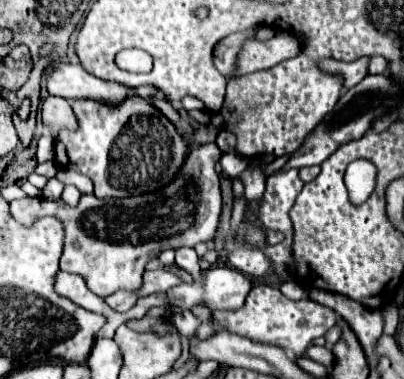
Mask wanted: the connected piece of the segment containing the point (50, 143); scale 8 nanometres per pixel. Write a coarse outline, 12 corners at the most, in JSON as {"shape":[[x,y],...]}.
{"shape":[[54,138],[38,142],[38,164],[52,160]]}

